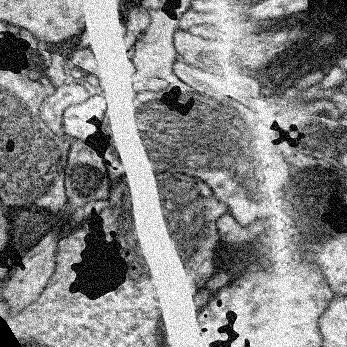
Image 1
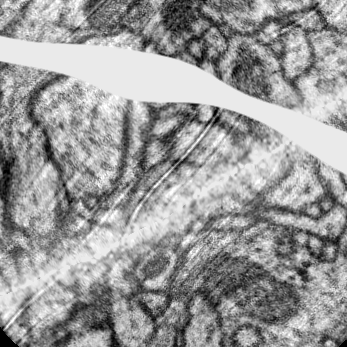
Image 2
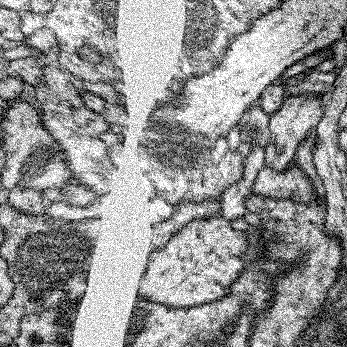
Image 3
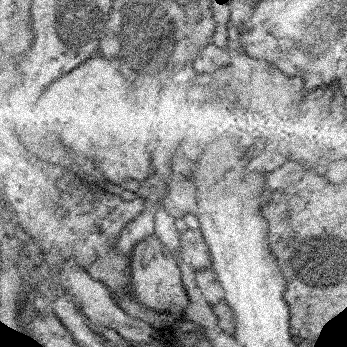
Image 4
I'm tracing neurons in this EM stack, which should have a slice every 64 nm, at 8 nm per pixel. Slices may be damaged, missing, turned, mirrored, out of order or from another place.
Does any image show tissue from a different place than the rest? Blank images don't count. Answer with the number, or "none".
1

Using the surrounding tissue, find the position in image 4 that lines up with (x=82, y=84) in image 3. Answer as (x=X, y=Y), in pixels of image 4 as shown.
(x=288, y=169)

